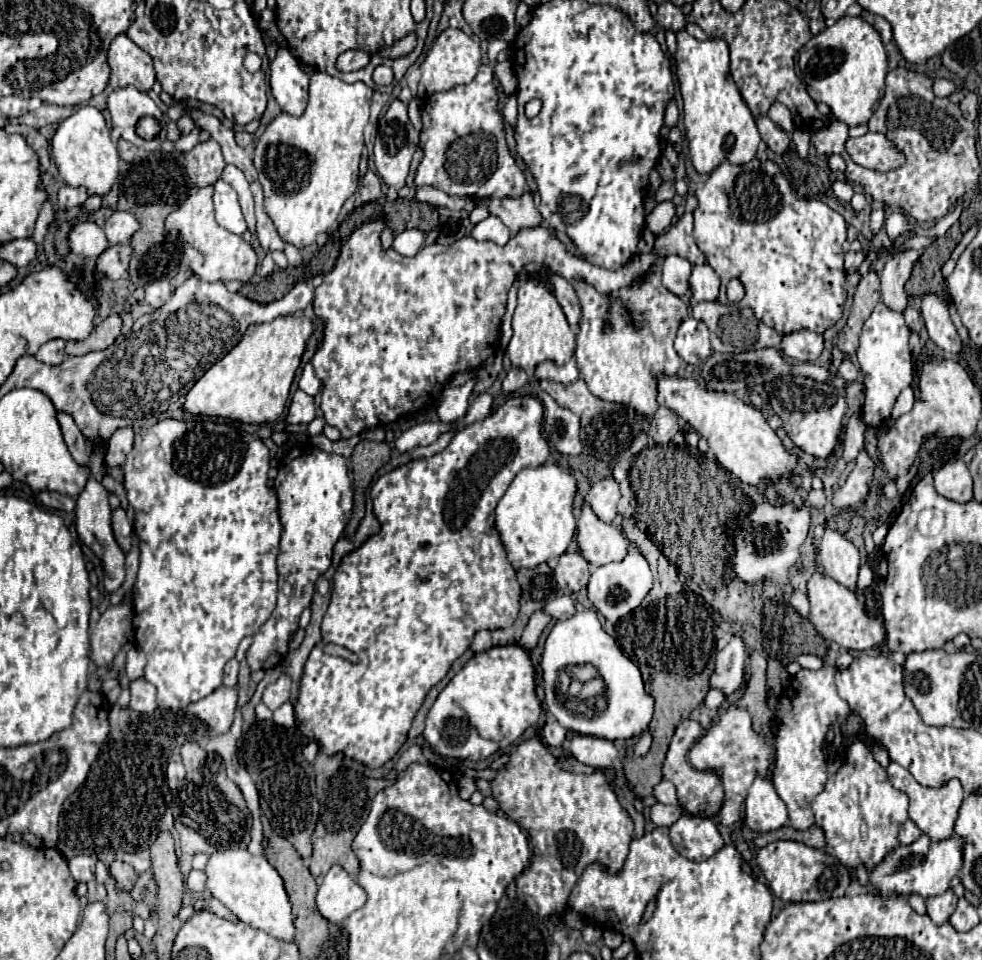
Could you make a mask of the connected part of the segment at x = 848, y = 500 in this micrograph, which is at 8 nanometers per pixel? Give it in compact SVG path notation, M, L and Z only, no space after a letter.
M865 449L856 458L856 469L848 475L846 483L834 493L832 505L836 509L848 509L852 505L858 505L870 491L872 477L874 477L874 461L868 457Z

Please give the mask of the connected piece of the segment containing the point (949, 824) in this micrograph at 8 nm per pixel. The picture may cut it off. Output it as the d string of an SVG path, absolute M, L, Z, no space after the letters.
M890 763L888 765L888 777L892 781L892 785L900 791L904 791L908 797L910 797L910 819L932 839L932 841L942 841L942 839L948 839L952 833L954 833L954 823L956 823L956 817L958 817L958 809L962 805L962 799L964 799L964 791L962 791L962 785L958 779L950 779L946 785L934 789L934 787L924 787L920 785L908 769L900 767L898 763Z

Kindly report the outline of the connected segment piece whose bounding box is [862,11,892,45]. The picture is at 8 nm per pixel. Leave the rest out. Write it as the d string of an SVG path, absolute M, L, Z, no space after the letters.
M864 11L864 13L862 13L862 17L864 17L870 25L874 25L874 27L878 29L878 33L880 33L880 37L882 37L882 43L884 43L884 45L888 45L888 43L892 41L892 25L890 25L884 17L874 15L874 13L868 13L868 11Z

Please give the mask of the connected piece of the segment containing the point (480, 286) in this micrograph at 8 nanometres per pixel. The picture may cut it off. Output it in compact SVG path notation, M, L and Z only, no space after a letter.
M370 221L362 227L358 227L340 247L340 255L338 255L338 261L334 265L334 269L324 277L322 285L316 287L314 291L314 313L316 317L320 317L324 321L324 333L322 333L322 339L318 343L318 349L314 353L314 371L318 373L318 379L324 383L324 391L322 391L322 413L324 413L324 419L328 425L336 427L340 431L342 437L354 437L358 433L362 433L364 429L370 429L370 427L376 427L376 425L384 425L384 423L392 423L396 417L400 415L406 415L406 413L412 413L424 405L428 405L428 401L432 399L438 399L442 389L446 387L448 379L460 371L474 371L478 369L488 357L492 357L496 351L498 351L498 345L500 345L500 321L502 321L502 315L506 311L506 293L512 285L512 281L516 279L518 271L526 265L526 263L537 263L541 267L550 267L554 269L556 273L560 273L564 279L568 279L570 283L574 281L584 281L584 283L590 283L594 285L600 293L612 293L621 288L628 286L632 280L637 278L640 274L646 273L656 261L658 261L658 255L656 253L646 253L636 255L631 259L622 269L618 271L611 271L601 267L594 267L574 255L570 255L566 251L566 247L552 235L552 231L548 227L538 227L538 229L522 229L522 233L510 237L510 241L506 245L496 245L492 241L476 241L474 237L462 237L458 241L454 241L450 247L444 247L444 245L426 245L422 247L414 257L402 257L398 255L394 249L388 249L384 251L382 245L380 245L380 231L384 229L384 221Z

